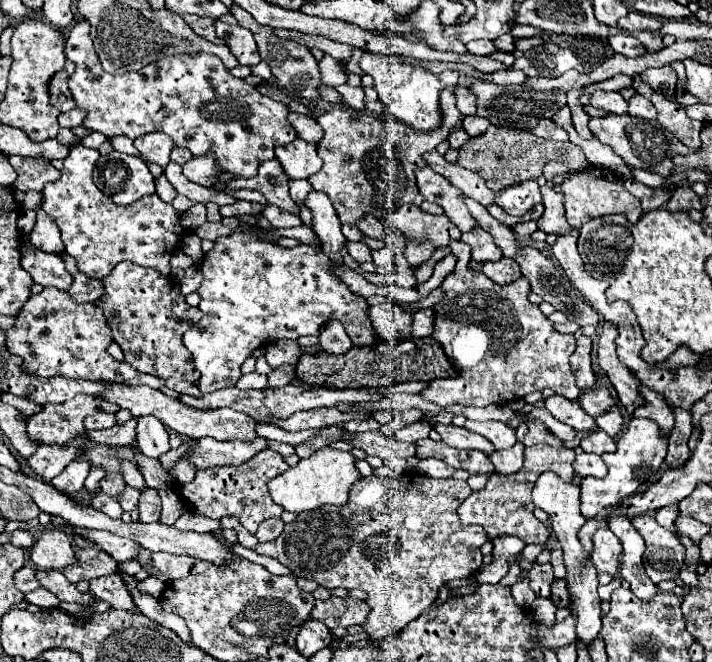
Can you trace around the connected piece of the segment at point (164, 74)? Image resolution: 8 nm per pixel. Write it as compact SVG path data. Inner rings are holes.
M86 20L74 24L64 52L76 64L70 90L76 106L88 114L84 126L108 138L122 134L134 140L148 132L164 132L176 146L188 148L194 156L206 152L222 156L222 168L242 178L252 178L260 162L274 158L276 146L296 138L296 130L288 122L290 108L234 78L214 54L164 56L138 72L112 76L100 66Z

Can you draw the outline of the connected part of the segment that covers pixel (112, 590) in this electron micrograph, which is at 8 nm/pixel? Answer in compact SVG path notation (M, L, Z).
M110 574L110 576L90 580L90 594L94 594L98 600L108 602L112 608L128 610L132 614L138 612L122 576L118 576L118 574Z

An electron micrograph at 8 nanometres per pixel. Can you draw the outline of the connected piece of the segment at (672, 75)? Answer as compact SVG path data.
M660 66L660 68L648 68L640 74L642 82L646 82L652 90L664 94L664 96L674 96L676 90L676 72L670 66Z

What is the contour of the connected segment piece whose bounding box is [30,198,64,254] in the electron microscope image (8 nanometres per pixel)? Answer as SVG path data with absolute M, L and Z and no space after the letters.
M40 198L40 206L36 208L36 224L30 232L30 242L44 252L58 254L60 250L64 250L60 230L56 226L56 222L42 210L42 202L44 202L44 198Z

